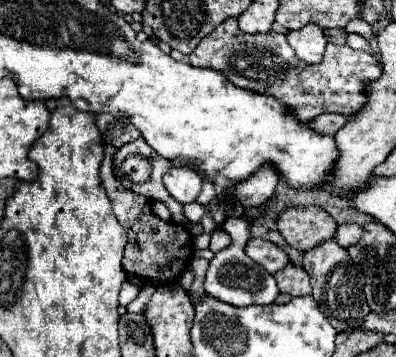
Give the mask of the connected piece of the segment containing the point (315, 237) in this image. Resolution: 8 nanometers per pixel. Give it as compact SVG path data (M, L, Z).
M319 206L287 208L277 216L277 230L295 250L315 248L321 240L335 236L335 220Z

